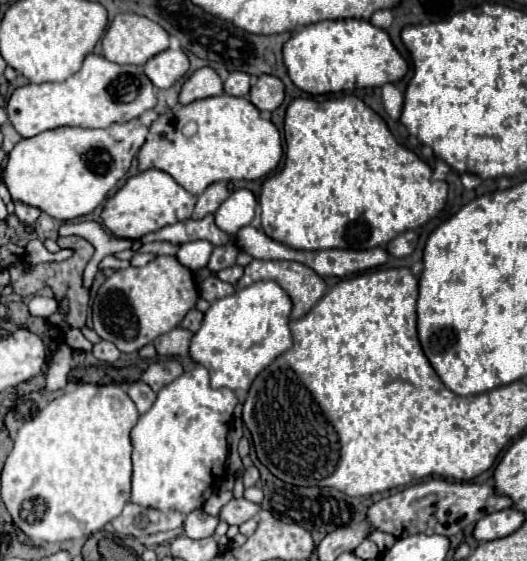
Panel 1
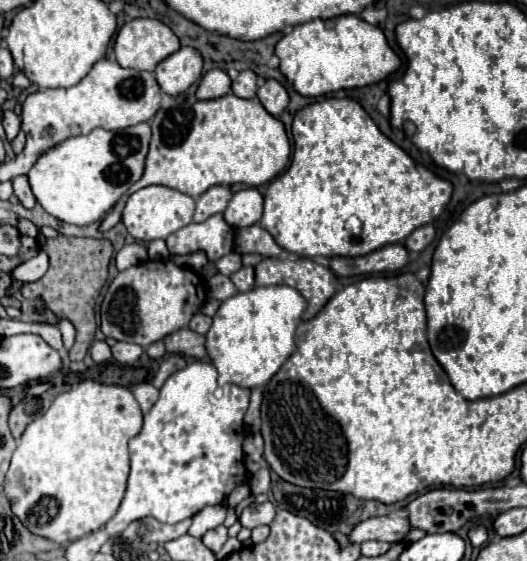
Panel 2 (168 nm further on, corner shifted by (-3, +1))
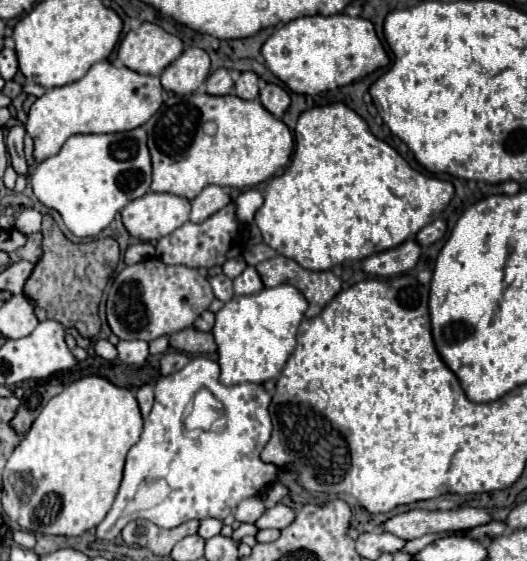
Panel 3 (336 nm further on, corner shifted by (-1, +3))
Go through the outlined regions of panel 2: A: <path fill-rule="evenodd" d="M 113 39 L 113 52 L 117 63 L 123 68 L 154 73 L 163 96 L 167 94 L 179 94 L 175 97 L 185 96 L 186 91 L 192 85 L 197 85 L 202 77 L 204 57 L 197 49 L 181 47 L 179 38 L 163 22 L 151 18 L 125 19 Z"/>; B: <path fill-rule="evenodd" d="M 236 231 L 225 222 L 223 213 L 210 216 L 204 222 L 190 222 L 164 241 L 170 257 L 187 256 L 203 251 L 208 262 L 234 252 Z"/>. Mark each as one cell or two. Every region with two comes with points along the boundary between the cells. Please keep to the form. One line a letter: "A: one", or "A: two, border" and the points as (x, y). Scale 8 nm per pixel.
A: two, border (182, 47), (168, 55), (155, 68), (154, 72)
B: one

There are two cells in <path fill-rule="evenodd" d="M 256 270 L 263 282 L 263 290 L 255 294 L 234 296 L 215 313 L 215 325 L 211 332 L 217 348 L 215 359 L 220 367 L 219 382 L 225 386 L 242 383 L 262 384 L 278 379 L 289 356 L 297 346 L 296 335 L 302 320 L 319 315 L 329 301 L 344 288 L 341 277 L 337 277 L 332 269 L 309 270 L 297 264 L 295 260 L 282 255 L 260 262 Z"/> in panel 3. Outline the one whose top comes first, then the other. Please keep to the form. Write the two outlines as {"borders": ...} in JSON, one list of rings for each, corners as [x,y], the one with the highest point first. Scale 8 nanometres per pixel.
{"borders":[[[[282,255],[260,262],[256,270],[266,288],[281,284],[297,288],[308,302],[306,319],[319,315],[329,301],[344,288],[341,277],[337,277],[332,269],[309,270]]],[[[289,284],[264,287],[260,292],[234,296],[224,303],[215,313],[215,325],[211,331],[217,348],[215,359],[220,367],[219,382],[234,386],[278,379],[297,346],[296,335],[306,310],[305,296]]]]}

